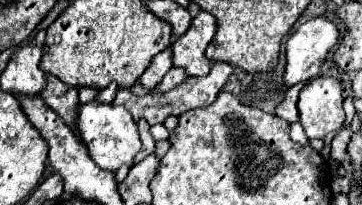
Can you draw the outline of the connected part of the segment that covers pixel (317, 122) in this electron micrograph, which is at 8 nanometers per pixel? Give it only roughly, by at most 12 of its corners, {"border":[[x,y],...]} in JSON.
{"border":[[313,77],[299,93],[299,121],[309,139],[345,123],[335,77]]}

